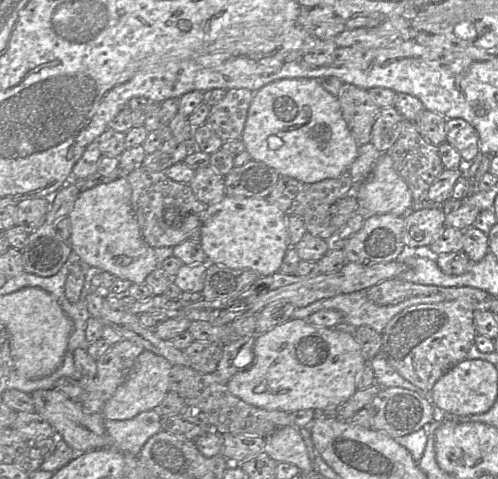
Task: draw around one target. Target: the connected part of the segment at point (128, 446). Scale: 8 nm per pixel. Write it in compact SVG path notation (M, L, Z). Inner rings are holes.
M156 410L144 411L129 420L105 419L105 429L112 439L112 445L104 449L138 456L148 439L162 430L160 420L161 416Z

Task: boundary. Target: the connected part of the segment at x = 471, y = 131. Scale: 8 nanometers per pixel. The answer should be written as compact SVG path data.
M462 118L446 120L446 142L451 144L465 161L473 161L480 153L476 129Z

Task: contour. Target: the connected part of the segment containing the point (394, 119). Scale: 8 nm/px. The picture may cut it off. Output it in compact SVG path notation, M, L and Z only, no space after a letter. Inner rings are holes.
M394 106L380 109L372 127L370 142L381 153L388 152L399 138L403 119Z

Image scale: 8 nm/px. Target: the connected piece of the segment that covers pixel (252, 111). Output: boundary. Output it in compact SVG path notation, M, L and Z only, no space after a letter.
M314 78L281 79L256 91L248 109L241 140L251 159L267 164L281 176L304 183L337 178L349 171L360 146L348 128L338 98L327 92Z

